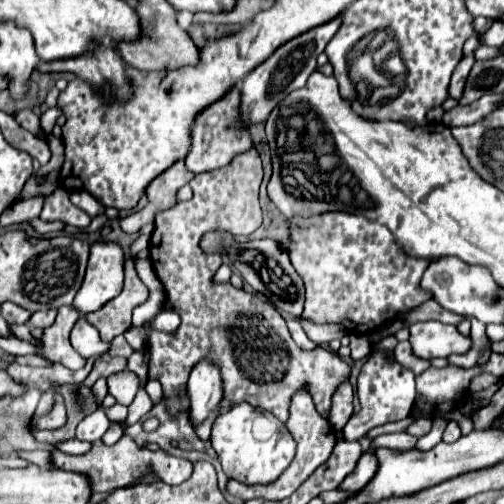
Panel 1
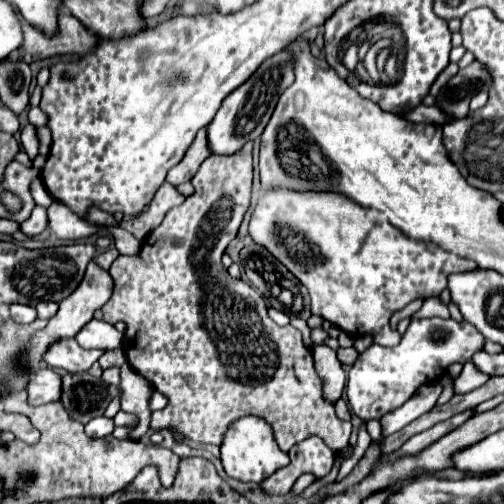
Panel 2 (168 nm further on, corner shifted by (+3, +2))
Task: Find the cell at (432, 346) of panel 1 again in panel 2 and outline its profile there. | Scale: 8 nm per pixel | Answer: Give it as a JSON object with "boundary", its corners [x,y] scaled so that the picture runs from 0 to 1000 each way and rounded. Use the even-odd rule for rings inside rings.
{"boundary":[[[821,631],[810,655],[798,663],[798,675],[782,690],[758,690],[738,683],[722,694],[694,730],[687,782],[698,817],[722,837],[746,829],[798,806],[837,762],[865,758],[893,722],[925,722],[944,698],[960,690],[960,667],[937,651],[929,639],[905,639],[897,631]],[[865,659],[877,659],[873,671],[861,671]]]}

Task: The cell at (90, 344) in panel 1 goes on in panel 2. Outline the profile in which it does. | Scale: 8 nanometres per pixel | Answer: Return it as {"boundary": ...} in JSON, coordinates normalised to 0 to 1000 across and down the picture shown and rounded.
{"boundary":[[[179,635],[171,651],[163,651],[151,667],[151,679],[179,694],[179,690],[198,690],[198,694],[226,694],[242,687],[246,663],[234,659],[222,643],[198,639],[198,635]]]}

